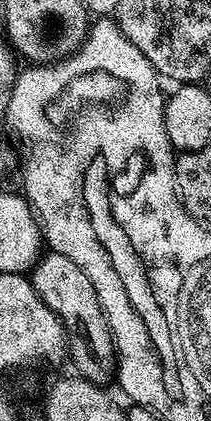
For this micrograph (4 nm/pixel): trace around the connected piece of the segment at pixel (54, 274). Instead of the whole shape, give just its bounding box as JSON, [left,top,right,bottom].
[30,253,114,385]

